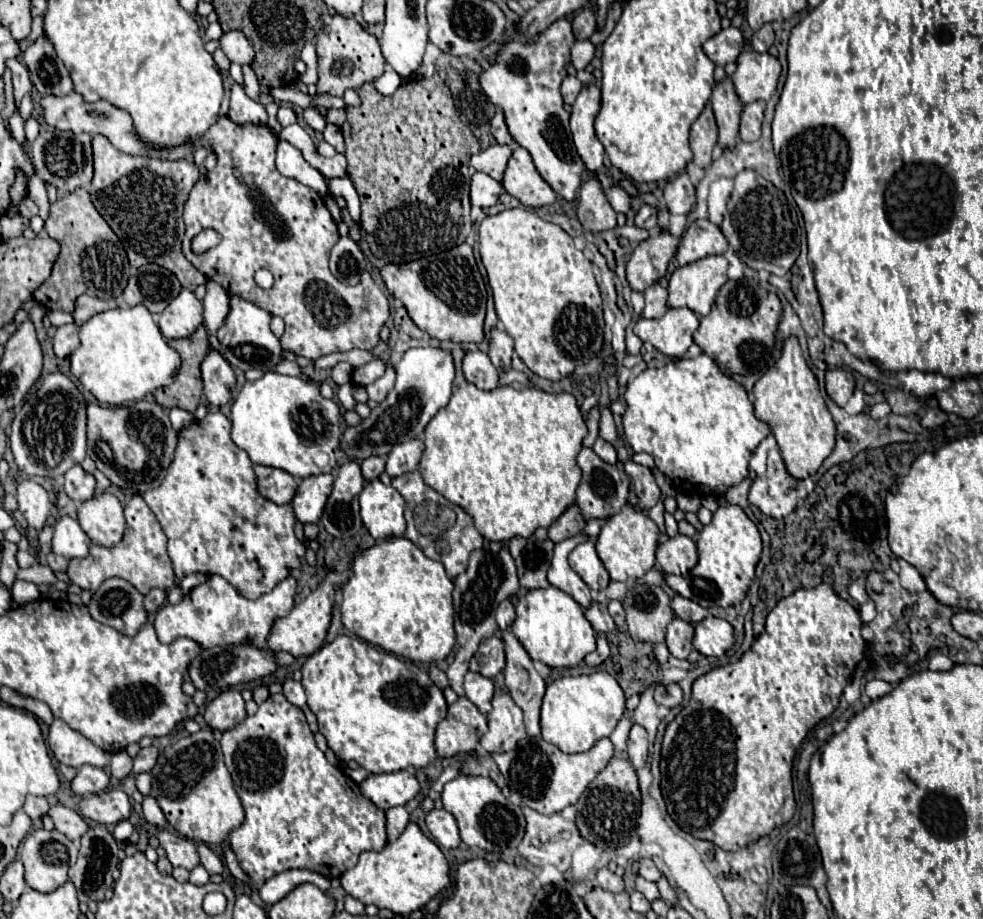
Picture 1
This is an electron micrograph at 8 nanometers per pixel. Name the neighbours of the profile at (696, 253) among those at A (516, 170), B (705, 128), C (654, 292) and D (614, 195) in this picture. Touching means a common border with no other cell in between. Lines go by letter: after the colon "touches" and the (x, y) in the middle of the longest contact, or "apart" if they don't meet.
A: apart
B: apart
C: apart
D: apart

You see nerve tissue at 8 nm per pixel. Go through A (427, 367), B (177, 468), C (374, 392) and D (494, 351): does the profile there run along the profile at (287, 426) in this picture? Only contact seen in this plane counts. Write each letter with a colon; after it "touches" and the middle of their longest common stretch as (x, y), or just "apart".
A: touches (342, 439)
B: touches (237, 445)
C: apart
D: apart

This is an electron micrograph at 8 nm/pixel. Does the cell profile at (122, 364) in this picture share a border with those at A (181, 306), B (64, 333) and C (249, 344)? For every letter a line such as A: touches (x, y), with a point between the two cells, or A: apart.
A: touches (159, 328)
B: touches (78, 345)
C: apart

